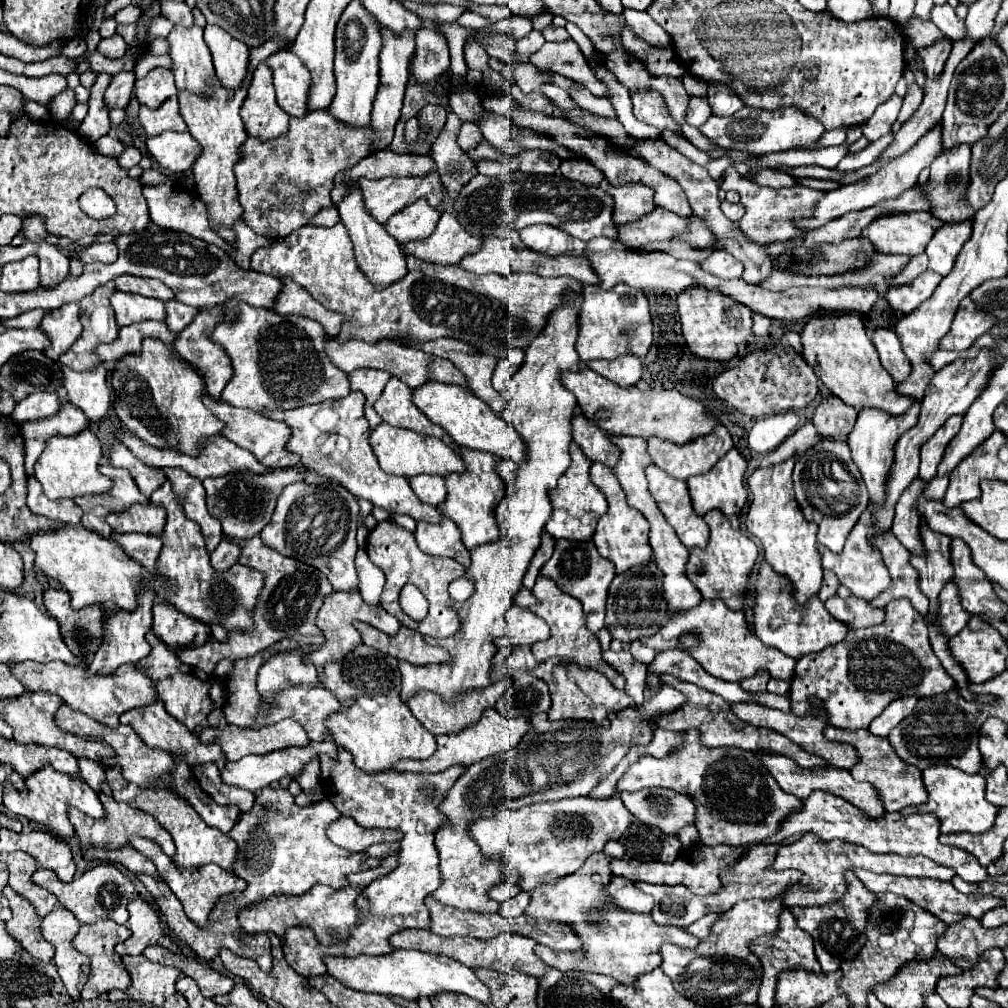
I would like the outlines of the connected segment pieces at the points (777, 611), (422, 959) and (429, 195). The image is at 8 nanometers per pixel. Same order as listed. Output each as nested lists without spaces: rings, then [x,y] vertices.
[[[764,561],[760,571],[756,573],[756,607],[754,607],[754,633],[762,643],[776,647],[790,657],[800,657],[806,653],[818,653],[830,645],[844,641],[848,633],[846,625],[834,621],[834,617],[826,613],[826,607],[818,597],[812,597],[806,603],[806,607],[800,607],[792,601],[790,591],[792,589],[786,577],[780,577]]]
[[[396,949],[390,955],[380,957],[328,957],[326,959],[328,973],[342,981],[346,987],[366,993],[382,993],[382,995],[396,995],[402,999],[420,999],[420,997],[434,997],[438,993],[462,993],[468,995],[484,1005],[490,1005],[490,989],[476,977],[476,973],[444,955],[430,955],[420,951],[402,951]]]
[[[438,169],[428,171],[422,177],[384,177],[384,179],[358,179],[362,187],[368,211],[384,225],[392,213],[398,213],[418,197],[426,197],[432,207],[438,207],[444,199],[444,185],[438,177]]]

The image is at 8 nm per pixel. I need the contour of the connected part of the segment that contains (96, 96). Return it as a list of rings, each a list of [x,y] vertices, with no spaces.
[[[98,73],[92,89],[90,89],[90,101],[88,101],[88,115],[86,119],[82,121],[80,125],[80,135],[94,143],[98,137],[106,135],[108,129],[110,129],[110,119],[108,119],[108,111],[106,111],[106,105],[102,101],[104,97],[104,91],[106,87],[110,85],[110,75],[106,73]]]

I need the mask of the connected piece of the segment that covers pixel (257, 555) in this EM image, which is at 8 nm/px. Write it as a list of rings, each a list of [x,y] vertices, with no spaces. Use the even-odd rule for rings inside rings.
[[[258,535],[242,541],[240,563],[246,567],[252,567],[252,569],[260,569],[266,575],[264,589],[262,589],[258,603],[254,607],[254,613],[252,613],[256,627],[246,633],[232,631],[228,635],[226,643],[218,643],[214,637],[210,637],[210,641],[206,641],[204,647],[176,651],[184,663],[196,665],[206,673],[212,673],[214,665],[222,657],[228,657],[228,659],[250,657],[250,655],[256,655],[256,653],[264,651],[266,647],[270,647],[286,637],[292,637],[292,635],[322,635],[322,631],[316,627],[316,613],[322,607],[326,595],[330,595],[334,591],[324,573],[270,549],[268,545],[262,543],[262,539]]]

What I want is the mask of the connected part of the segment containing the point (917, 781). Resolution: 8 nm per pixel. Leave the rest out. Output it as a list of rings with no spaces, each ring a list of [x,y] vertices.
[[[828,727],[826,729],[826,737],[828,739],[840,739],[840,741],[846,741],[850,745],[854,745],[860,753],[860,763],[856,763],[850,773],[856,781],[868,781],[872,783],[882,801],[884,801],[884,807],[888,813],[894,813],[894,811],[902,811],[904,807],[910,807],[910,805],[920,805],[920,803],[926,803],[926,787],[922,785],[922,771],[906,761],[902,761],[888,739],[884,737],[874,737],[868,729],[858,729],[858,731],[850,731],[850,729],[838,729],[838,727]]]

